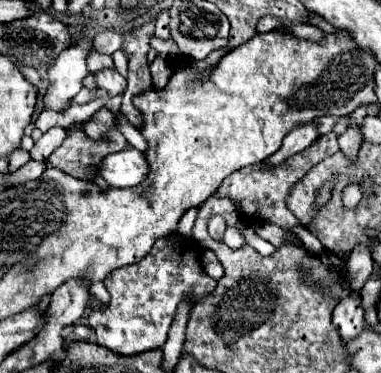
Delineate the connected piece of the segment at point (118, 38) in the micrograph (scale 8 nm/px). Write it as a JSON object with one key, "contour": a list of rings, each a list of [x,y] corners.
{"contour":[[[99,32],[93,38],[93,50],[101,54],[113,54],[123,48],[123,36],[119,32]]]}

